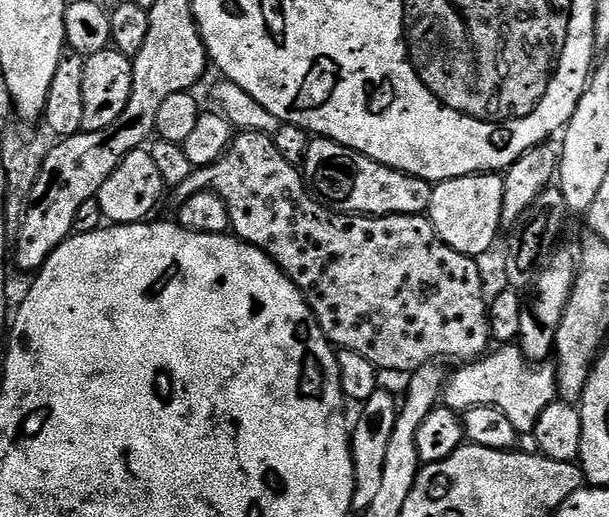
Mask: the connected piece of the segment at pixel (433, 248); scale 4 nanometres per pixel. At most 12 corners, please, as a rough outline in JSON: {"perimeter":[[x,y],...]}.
{"perimeter":[[271,135],[173,187],[406,376],[491,349],[471,255],[421,214],[337,214]]}

